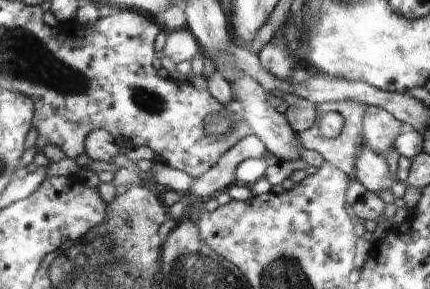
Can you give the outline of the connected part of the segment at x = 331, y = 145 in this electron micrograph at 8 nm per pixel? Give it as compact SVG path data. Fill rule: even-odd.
M338 101L338 102L325 102L317 105L318 119L321 119L325 113L339 113L343 117L343 127L341 127L341 133L333 139L327 139L327 137L321 137L319 135L319 129L315 123L309 130L305 130L299 133L301 137L302 147L305 149L313 149L320 153L327 162L334 164L338 167L347 177L355 178L355 159L358 157L359 150L362 149L365 142L365 136L363 135L363 122L365 121L366 105L363 103L357 103L357 101Z

